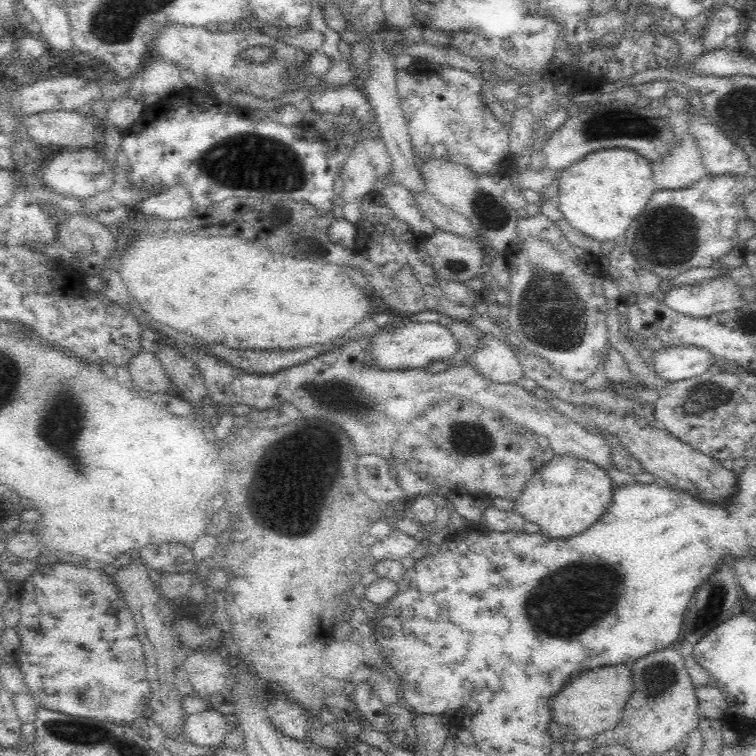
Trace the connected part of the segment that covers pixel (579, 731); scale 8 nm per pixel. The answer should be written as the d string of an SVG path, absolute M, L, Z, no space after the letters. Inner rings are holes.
M602 666L602 668L594 668L578 674L576 678L572 678L572 682L568 682L568 686L564 686L562 692L554 696L554 702L550 708L558 716L553 718L553 727L560 732L576 734L573 738L579 743L580 740L584 743L588 742L598 732L616 728L622 718L624 706L632 694L632 684L632 676L626 666Z

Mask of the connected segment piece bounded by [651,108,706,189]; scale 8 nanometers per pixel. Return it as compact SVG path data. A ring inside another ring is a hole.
M671 108L669 116L669 122L673 124L673 130L679 138L679 146L660 161L652 162L657 189L685 188L706 175L699 147L689 130L688 114Z

